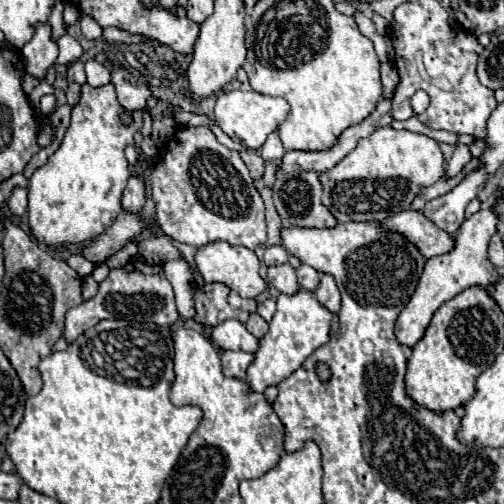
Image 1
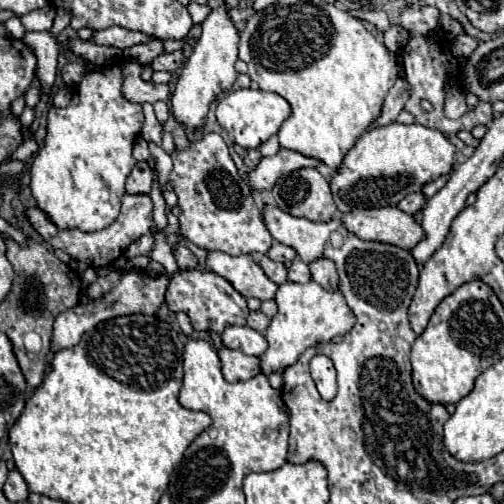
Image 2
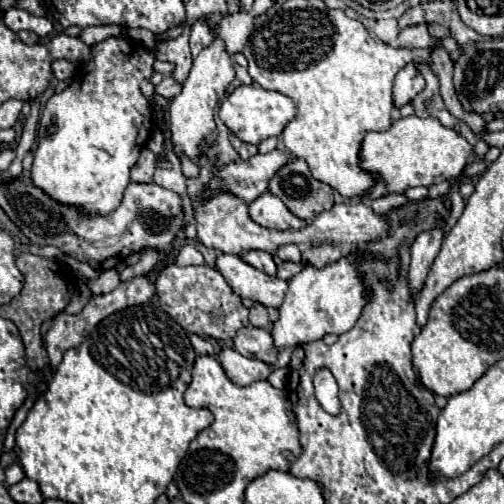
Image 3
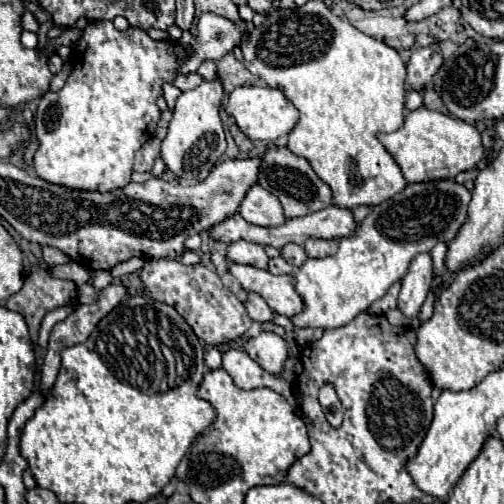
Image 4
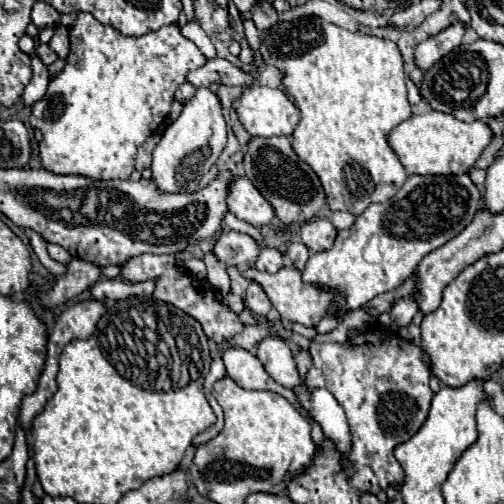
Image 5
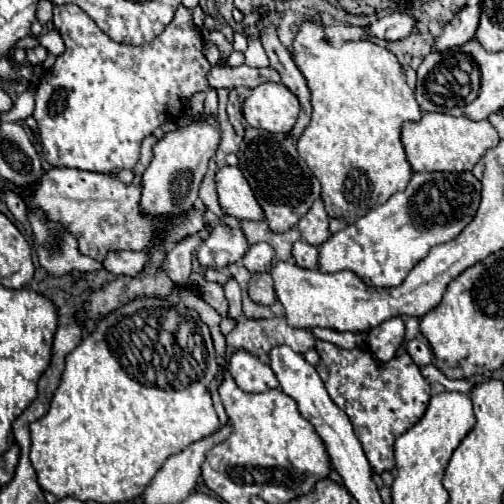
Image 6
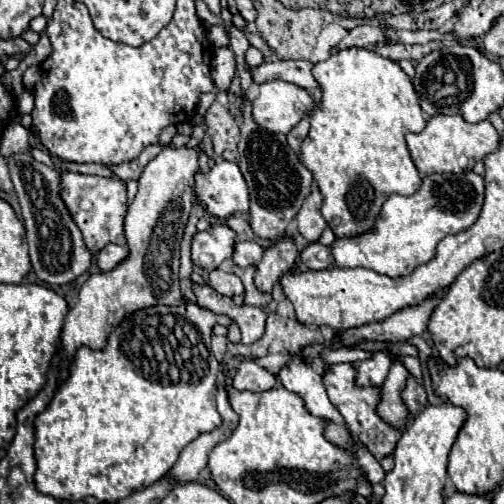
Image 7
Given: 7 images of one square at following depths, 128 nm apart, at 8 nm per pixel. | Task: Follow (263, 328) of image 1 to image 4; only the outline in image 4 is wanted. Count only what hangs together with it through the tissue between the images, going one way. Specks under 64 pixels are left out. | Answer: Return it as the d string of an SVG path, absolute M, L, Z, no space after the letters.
M254 292L248 294L248 300L246 300L244 306L246 306L246 310L248 310L248 316L250 316L254 322L264 324L264 322L270 322L270 320L272 320L272 310L270 310L268 304L266 304L260 296L256 296Z

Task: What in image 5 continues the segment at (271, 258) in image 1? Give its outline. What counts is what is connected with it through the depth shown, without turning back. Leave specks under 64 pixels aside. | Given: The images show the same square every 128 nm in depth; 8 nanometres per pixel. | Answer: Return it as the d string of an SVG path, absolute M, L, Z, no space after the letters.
M292 240L292 242L288 244L286 258L288 258L288 262L292 262L294 268L302 270L304 264L306 264L306 260L308 260L308 256L310 256L310 252L308 252L306 244L302 244L300 240Z

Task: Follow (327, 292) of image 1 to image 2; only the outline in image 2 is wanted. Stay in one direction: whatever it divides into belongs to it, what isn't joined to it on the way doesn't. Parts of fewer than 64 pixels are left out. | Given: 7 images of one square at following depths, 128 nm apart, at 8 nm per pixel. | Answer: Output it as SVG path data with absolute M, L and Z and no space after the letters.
M320 258L320 260L314 260L310 262L310 272L312 272L312 278L314 282L318 282L324 290L328 292L334 292L338 286L338 276L336 276L336 266L332 264L332 260L326 260L326 258Z

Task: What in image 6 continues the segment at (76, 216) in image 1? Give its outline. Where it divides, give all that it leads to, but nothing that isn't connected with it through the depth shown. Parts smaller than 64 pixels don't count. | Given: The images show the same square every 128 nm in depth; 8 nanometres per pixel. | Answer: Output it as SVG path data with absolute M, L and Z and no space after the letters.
M76 4L54 6L54 28L60 30L66 52L56 58L56 64L44 72L36 88L34 120L40 126L42 156L52 166L66 166L102 174L116 174L124 168L134 168L140 158L140 142L150 136L164 120L168 120L168 100L180 100L182 108L194 92L210 90L206 82L208 60L202 54L200 34L192 28L192 10L180 6L174 20L152 42L142 46L128 46L114 42L104 34L94 20Z

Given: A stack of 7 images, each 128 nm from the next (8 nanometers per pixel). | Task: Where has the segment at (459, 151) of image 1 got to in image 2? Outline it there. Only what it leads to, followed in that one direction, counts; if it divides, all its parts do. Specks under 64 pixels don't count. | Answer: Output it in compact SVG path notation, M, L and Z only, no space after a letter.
M446 174L446 176L440 176L438 180L434 180L434 182L428 182L424 188L422 188L422 192L424 192L424 196L426 198L432 198L440 188L444 188L444 184L450 180L450 174Z

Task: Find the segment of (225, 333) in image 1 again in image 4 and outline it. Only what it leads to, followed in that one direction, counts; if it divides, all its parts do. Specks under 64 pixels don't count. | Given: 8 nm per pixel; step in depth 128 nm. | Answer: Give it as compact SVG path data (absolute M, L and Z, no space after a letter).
M260 332L244 342L244 350L252 360L256 360L266 372L280 374L286 360L286 342L274 332Z

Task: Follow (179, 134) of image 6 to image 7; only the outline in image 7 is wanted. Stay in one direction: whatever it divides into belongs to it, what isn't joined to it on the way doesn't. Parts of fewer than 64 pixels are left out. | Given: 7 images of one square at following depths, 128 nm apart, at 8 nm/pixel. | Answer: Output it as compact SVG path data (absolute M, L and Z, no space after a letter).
M164 146L162 152L150 160L138 178L138 194L128 206L124 230L130 256L118 264L112 272L100 272L90 276L82 290L78 304L68 312L62 328L64 364L60 366L60 380L68 374L68 362L78 346L102 348L108 332L120 324L120 320L134 310L148 308L152 304L176 306L186 302L180 292L178 264L180 264L180 240L194 198L194 176L198 172L198 146Z

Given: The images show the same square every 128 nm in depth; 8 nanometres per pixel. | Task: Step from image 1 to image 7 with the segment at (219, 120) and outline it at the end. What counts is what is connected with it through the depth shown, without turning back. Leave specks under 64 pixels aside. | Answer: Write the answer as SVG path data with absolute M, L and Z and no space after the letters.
M272 80L260 84L260 94L252 102L252 118L270 132L288 134L314 106L316 102L304 88Z

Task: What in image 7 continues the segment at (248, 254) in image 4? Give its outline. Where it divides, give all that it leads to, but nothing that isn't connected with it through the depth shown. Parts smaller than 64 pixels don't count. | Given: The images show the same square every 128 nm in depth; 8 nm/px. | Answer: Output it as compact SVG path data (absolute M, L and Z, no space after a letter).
M214 224L206 232L196 232L192 238L192 262L202 270L214 270L224 260L230 260L236 246L236 232L226 224Z

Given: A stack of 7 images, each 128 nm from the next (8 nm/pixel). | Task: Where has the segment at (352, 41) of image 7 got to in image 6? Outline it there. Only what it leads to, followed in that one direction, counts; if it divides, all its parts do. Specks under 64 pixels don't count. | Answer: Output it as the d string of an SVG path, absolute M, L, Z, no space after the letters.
M394 12L394 14L388 14L388 16L380 18L380 20L376 20L374 24L370 24L368 32L372 36L384 38L384 40L402 40L402 38L412 34L414 26L416 26L414 16Z

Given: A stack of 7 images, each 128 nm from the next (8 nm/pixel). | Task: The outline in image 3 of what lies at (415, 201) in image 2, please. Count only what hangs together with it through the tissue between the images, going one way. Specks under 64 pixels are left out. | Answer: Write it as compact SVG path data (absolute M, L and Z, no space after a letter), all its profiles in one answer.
M396 194L396 196L384 196L384 198L380 198L380 200L372 200L370 202L370 206L378 212L378 214L386 214L388 210L392 210L392 208L402 208L402 206L406 206L410 200L404 196L404 194Z

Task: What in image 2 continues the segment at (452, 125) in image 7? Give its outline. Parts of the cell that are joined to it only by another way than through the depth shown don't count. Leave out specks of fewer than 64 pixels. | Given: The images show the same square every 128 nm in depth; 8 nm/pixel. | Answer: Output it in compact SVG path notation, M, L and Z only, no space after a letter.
M392 122L388 126L366 130L354 144L354 148L344 156L338 170L332 172L330 190L340 214L348 214L354 208L384 208L384 206L398 206L398 202L412 194L420 192L424 184L436 180L442 174L450 174L454 164L454 146L450 140L438 132L424 128L422 124L398 124Z

